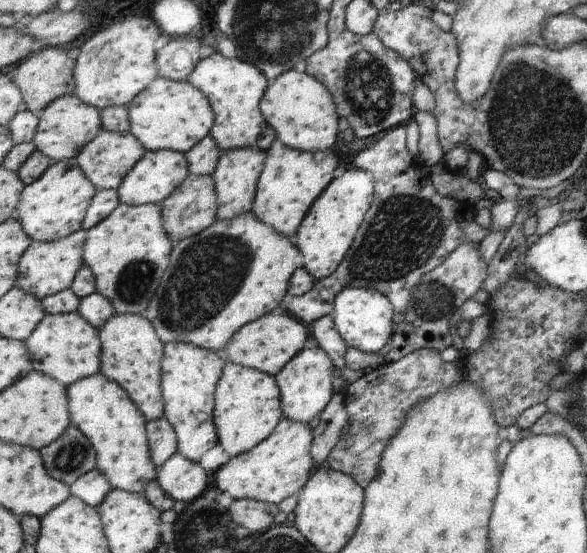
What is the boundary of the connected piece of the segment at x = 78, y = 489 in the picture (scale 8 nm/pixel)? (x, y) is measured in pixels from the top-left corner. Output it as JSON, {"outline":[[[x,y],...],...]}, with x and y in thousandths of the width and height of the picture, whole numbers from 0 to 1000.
{"outline":[[[169,846],[152,852],[119,877],[123,893],[164,919],[179,908],[179,901],[193,884],[194,881]]]}

